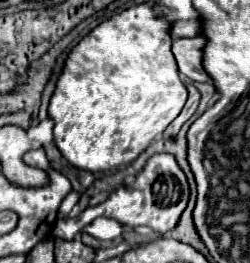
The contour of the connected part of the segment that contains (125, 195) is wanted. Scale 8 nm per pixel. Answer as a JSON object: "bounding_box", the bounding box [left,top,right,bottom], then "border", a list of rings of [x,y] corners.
{"bounding_box":[54,154,190,240],"border":[[[154,154],[148,164],[144,166],[144,170],[136,176],[134,184],[124,184],[118,190],[110,192],[110,196],[96,204],[96,206],[88,206],[80,216],[76,218],[62,218],[56,220],[54,224],[54,236],[64,238],[64,240],[72,240],[74,234],[78,234],[86,224],[90,224],[92,220],[96,220],[98,216],[106,216],[106,218],[114,218],[124,226],[150,226],[154,228],[158,234],[166,234],[170,230],[176,228],[184,208],[188,206],[188,198],[190,198],[190,188],[188,188],[188,180],[186,174],[182,172],[182,168],[178,166],[176,158],[172,154]]]}

